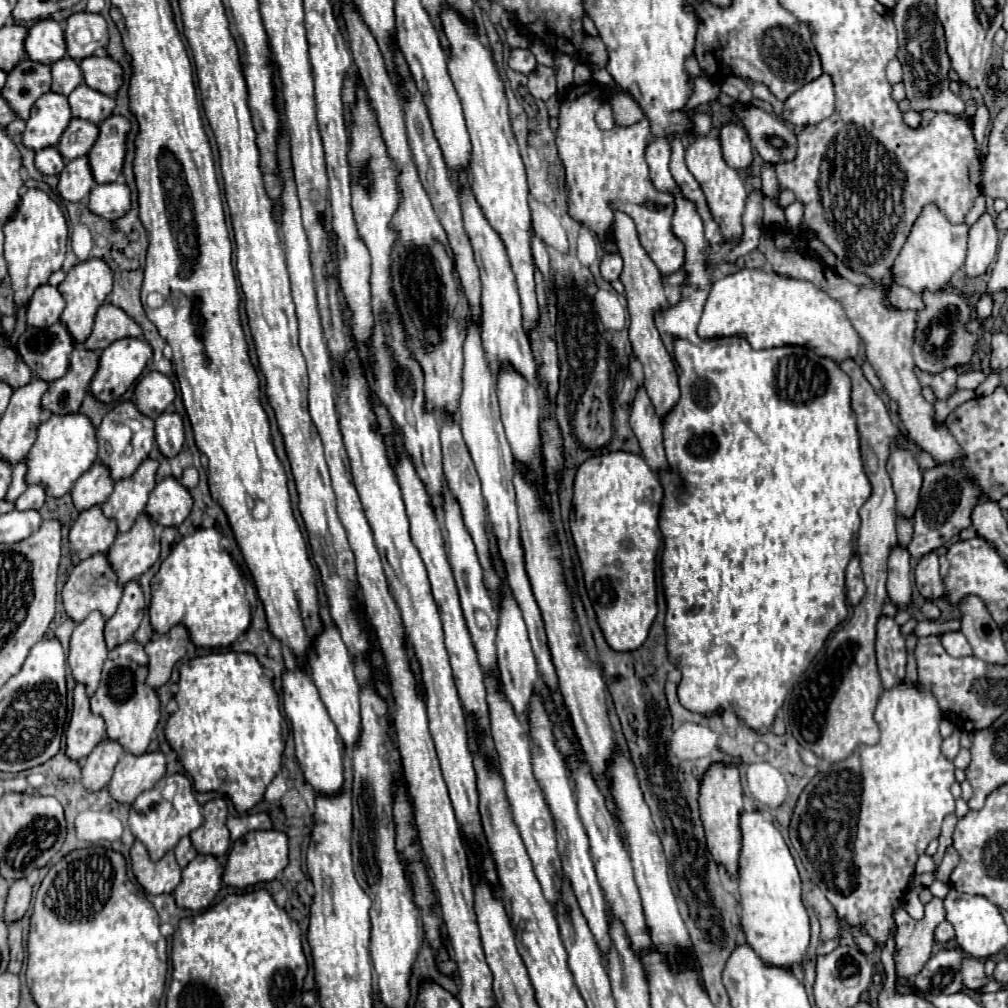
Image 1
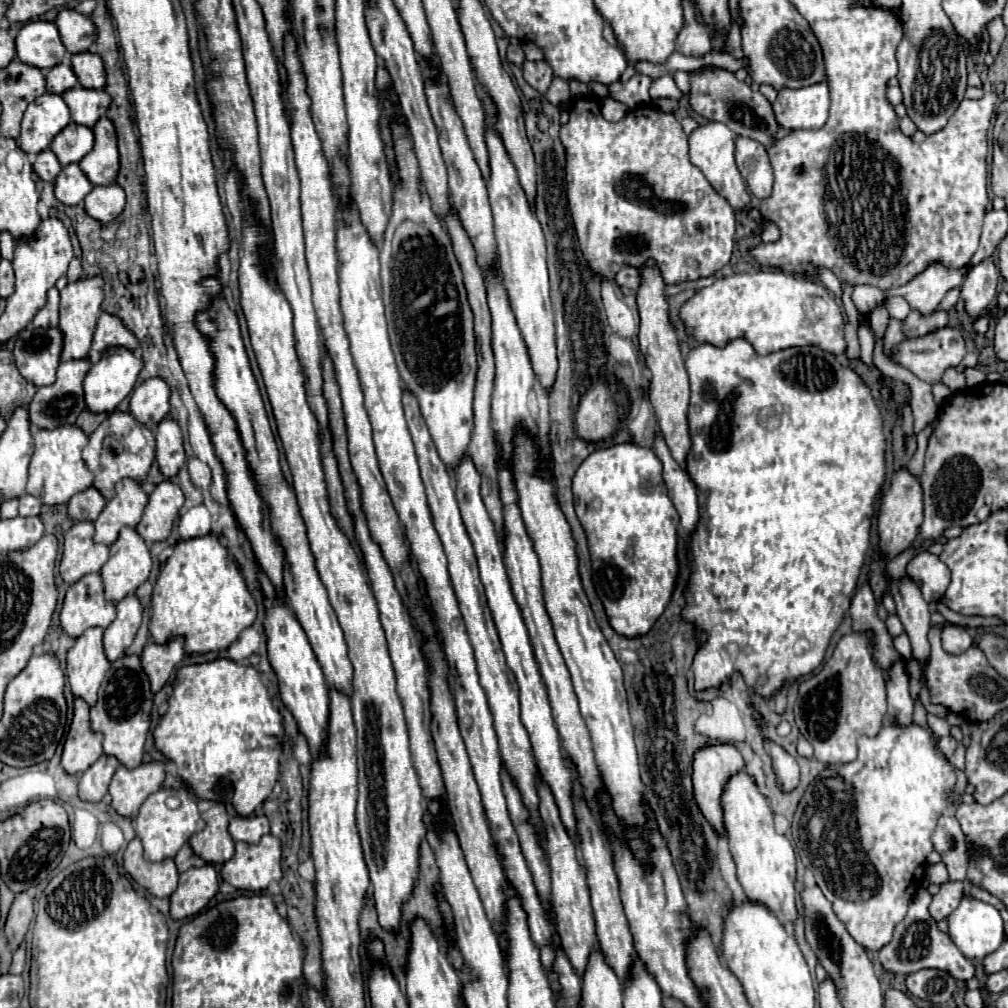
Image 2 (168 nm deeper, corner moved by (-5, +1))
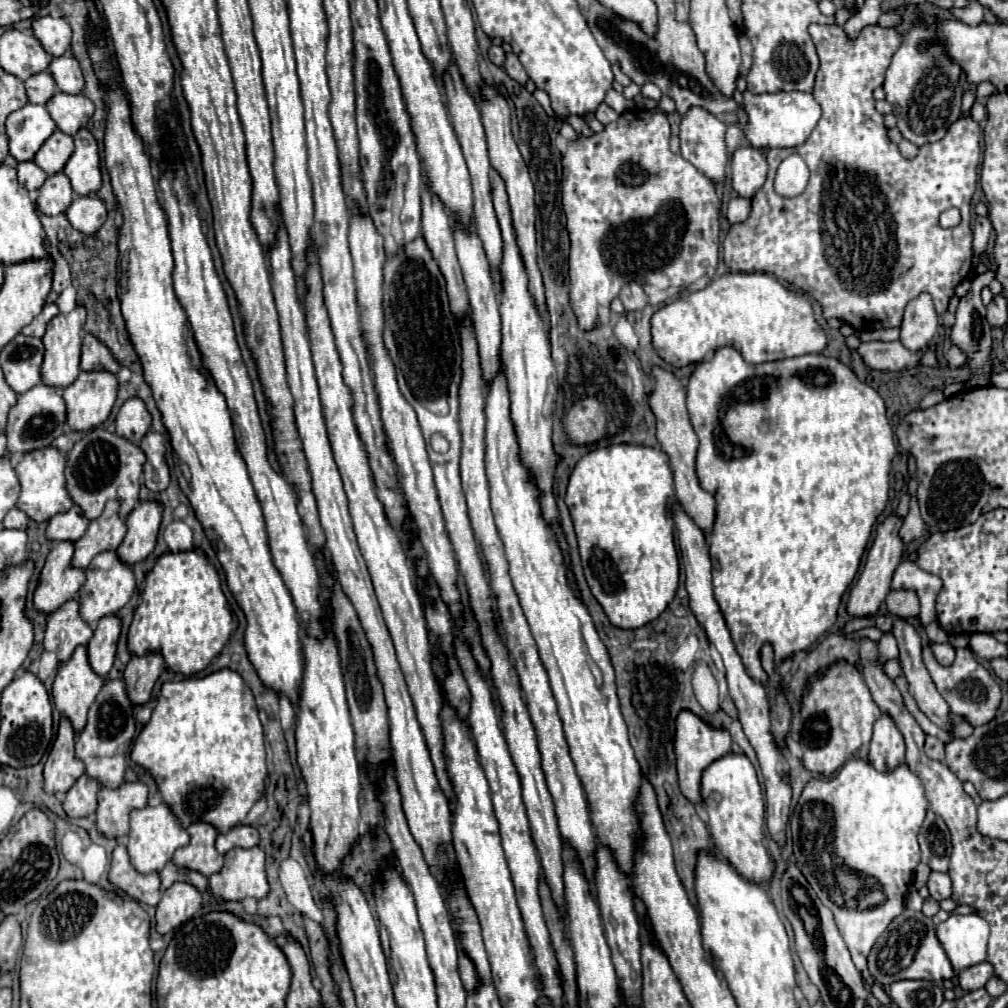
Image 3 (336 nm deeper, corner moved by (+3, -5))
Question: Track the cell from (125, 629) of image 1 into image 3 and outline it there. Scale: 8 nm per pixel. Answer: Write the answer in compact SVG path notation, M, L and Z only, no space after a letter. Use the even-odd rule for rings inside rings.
M104 616L96 626L92 640L88 642L88 660L92 670L100 678L106 678L114 664L118 636L120 636L120 620L116 616Z

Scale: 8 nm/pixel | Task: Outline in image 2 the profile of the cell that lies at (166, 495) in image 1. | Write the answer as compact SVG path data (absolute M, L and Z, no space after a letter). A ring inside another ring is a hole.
M164 480L148 498L144 516L138 524L138 534L148 542L166 540L174 528L174 520L184 504L184 494L178 484Z

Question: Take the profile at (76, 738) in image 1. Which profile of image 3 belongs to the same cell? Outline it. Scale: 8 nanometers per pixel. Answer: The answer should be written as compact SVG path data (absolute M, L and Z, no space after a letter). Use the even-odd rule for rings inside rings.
M62 718L54 746L44 764L44 792L66 794L72 784L84 774L84 764L74 756L74 730L72 724Z

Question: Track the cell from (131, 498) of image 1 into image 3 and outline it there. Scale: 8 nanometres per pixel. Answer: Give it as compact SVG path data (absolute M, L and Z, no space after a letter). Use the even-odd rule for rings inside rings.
M108 502L100 518L88 524L86 534L74 542L72 568L86 568L90 560L106 550L116 550L126 536L126 524L118 516L118 502Z

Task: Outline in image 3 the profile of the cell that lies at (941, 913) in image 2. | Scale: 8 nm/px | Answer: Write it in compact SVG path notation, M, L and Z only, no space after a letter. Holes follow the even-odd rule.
M932 872L930 878L928 878L928 890L930 890L930 896L940 902L944 898L950 898L952 896L952 882L950 882L950 876L944 874L944 872Z

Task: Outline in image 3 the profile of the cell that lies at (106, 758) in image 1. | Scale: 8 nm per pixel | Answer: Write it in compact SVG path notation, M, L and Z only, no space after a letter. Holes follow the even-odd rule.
M86 774L76 780L76 784L66 792L66 798L62 802L62 808L68 818L82 818L92 816L96 812L96 796L98 796L100 784Z

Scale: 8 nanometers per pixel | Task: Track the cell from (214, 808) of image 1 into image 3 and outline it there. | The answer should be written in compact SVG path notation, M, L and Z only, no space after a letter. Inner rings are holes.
M196 822L196 824L188 826L188 834L190 834L190 844L176 850L172 856L172 862L178 868L196 870L204 876L212 876L212 874L220 872L224 858L214 848L214 840L216 840L218 832L210 824Z

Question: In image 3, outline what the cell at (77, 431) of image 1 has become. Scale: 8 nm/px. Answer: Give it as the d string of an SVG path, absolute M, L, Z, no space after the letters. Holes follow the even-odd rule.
M40 448L40 452L28 452L22 456L18 466L14 468L20 482L20 496L16 506L34 522L46 522L54 514L68 512L72 508L72 500L68 500L68 492L64 488L64 464L66 454L56 448Z

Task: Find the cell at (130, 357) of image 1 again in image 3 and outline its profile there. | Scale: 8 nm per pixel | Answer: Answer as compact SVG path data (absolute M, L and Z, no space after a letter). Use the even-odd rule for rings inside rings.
M106 370L80 372L80 376L62 392L68 426L80 432L98 428L110 416L116 392L118 382L114 374Z

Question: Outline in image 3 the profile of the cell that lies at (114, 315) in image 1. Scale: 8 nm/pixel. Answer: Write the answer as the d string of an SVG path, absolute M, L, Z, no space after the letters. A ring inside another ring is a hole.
M86 334L84 342L82 342L82 358L80 358L80 368L82 370L108 370L112 374L118 374L120 364L116 364L116 360L112 360L112 354L108 352L108 348L104 348L104 344L100 344L100 340L96 340L96 336Z

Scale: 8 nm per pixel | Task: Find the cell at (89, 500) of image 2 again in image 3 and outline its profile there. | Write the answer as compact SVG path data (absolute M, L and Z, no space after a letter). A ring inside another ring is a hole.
M72 506L68 512L50 518L46 528L46 538L60 542L76 542L78 538L84 536L86 528L88 528L88 520L80 512L80 508Z

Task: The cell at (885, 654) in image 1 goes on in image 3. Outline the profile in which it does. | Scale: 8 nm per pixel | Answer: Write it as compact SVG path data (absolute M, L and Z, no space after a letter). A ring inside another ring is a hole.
M882 714L882 718L874 724L868 760L880 772L890 772L904 764L904 738L888 714Z

